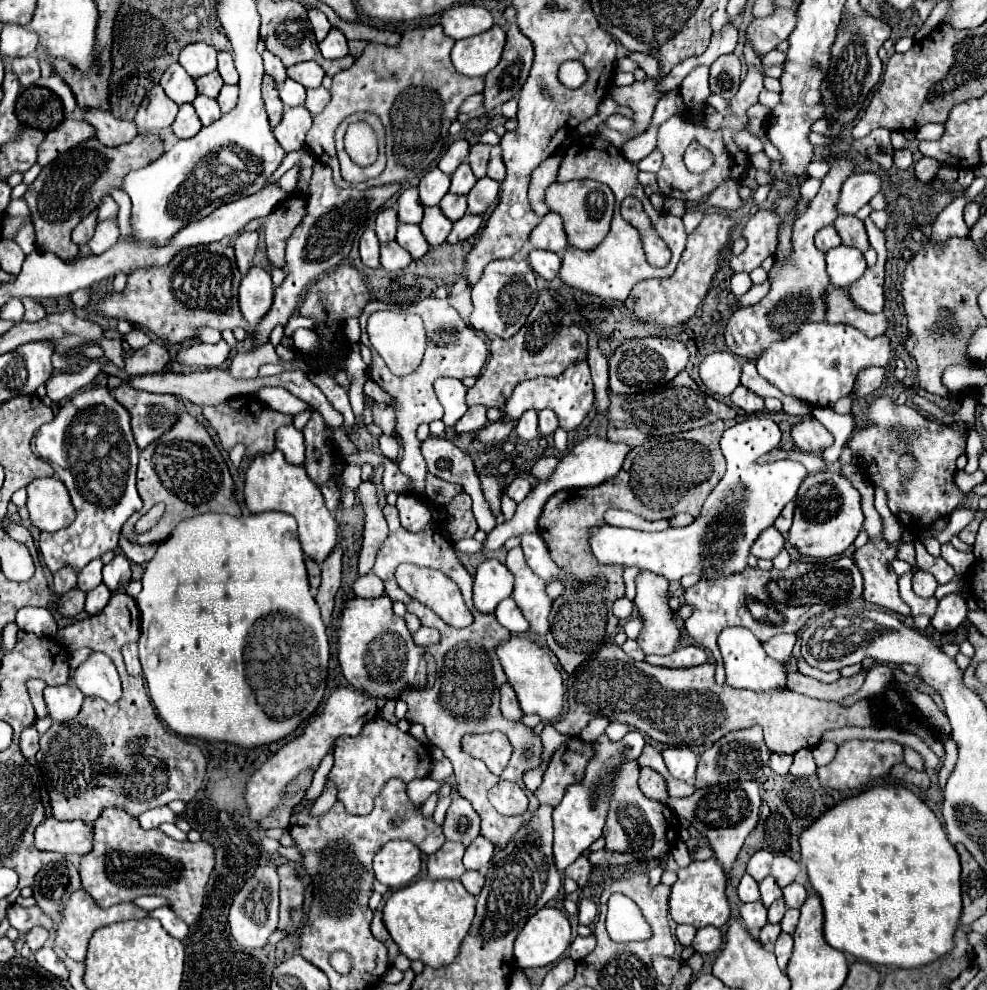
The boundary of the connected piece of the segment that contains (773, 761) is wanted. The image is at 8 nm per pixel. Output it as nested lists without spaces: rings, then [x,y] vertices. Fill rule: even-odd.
[[[773,753],[769,759],[769,767],[777,773],[777,775],[785,775],[791,767],[793,755],[781,755],[781,753]]]

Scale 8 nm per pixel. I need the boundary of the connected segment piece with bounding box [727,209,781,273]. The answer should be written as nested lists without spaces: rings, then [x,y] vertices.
[[[771,209],[757,211],[743,229],[743,237],[747,239],[747,249],[741,255],[727,253],[729,267],[735,273],[739,271],[751,273],[755,267],[761,267],[761,263],[767,257],[775,255],[779,223],[781,219]]]

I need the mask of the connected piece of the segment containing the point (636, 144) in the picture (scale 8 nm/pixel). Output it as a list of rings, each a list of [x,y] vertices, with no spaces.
[[[649,127],[647,133],[635,137],[631,143],[627,143],[627,147],[623,149],[623,157],[627,157],[629,161],[641,161],[645,155],[649,155],[655,145],[657,145],[657,129],[659,127]]]

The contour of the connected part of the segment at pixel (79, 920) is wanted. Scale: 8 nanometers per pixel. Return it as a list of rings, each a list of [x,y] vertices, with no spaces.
[[[79,889],[79,891],[75,891],[75,895],[71,895],[71,899],[67,903],[67,911],[63,913],[63,919],[57,923],[57,933],[51,937],[53,937],[53,943],[59,945],[61,949],[65,949],[65,953],[71,959],[85,961],[87,945],[89,945],[89,939],[95,929],[111,925],[111,923],[119,923],[119,921],[127,921],[127,919],[143,919],[143,917],[147,917],[147,911],[139,911],[139,907],[135,907],[133,903],[119,903],[109,909],[101,909],[95,905],[91,895],[87,895],[83,889]]]

